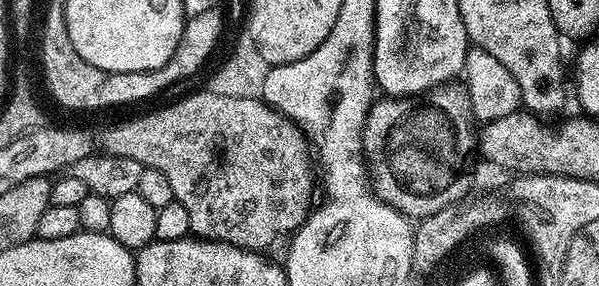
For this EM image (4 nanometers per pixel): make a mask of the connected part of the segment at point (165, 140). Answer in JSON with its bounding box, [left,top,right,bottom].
[103,91,314,251]

